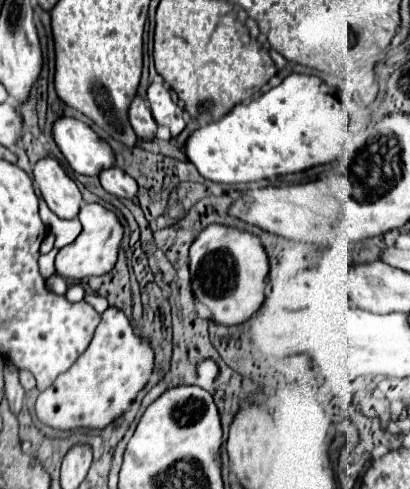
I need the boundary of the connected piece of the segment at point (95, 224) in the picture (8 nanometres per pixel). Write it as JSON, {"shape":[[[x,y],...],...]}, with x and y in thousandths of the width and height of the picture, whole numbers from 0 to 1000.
{"shape":[[[205,417],[195,425],[190,446],[200,454],[200,474],[190,479],[190,487],[176,499],[156,503],[141,515],[137,556],[151,569],[171,569],[171,573],[200,573],[200,569],[263,560],[288,532],[288,507],[293,507],[293,495],[302,483],[302,466],[298,466],[288,442],[244,417]]]}

